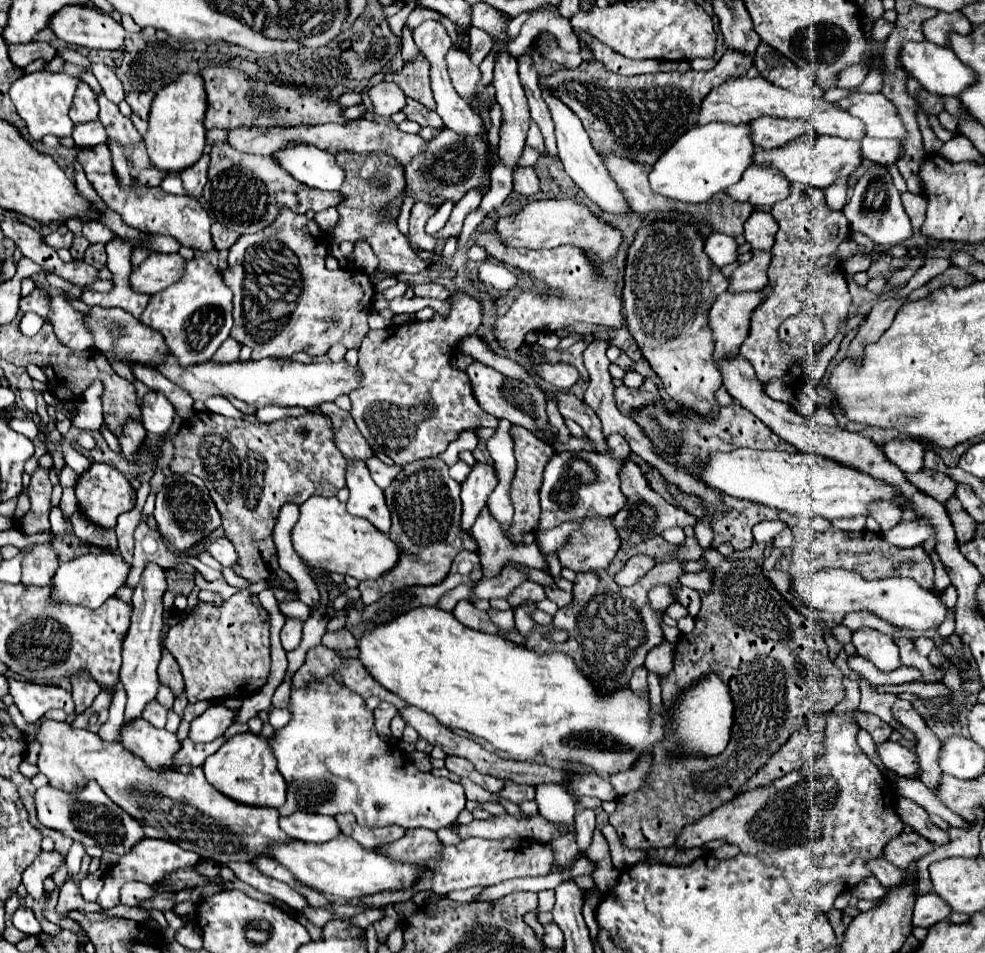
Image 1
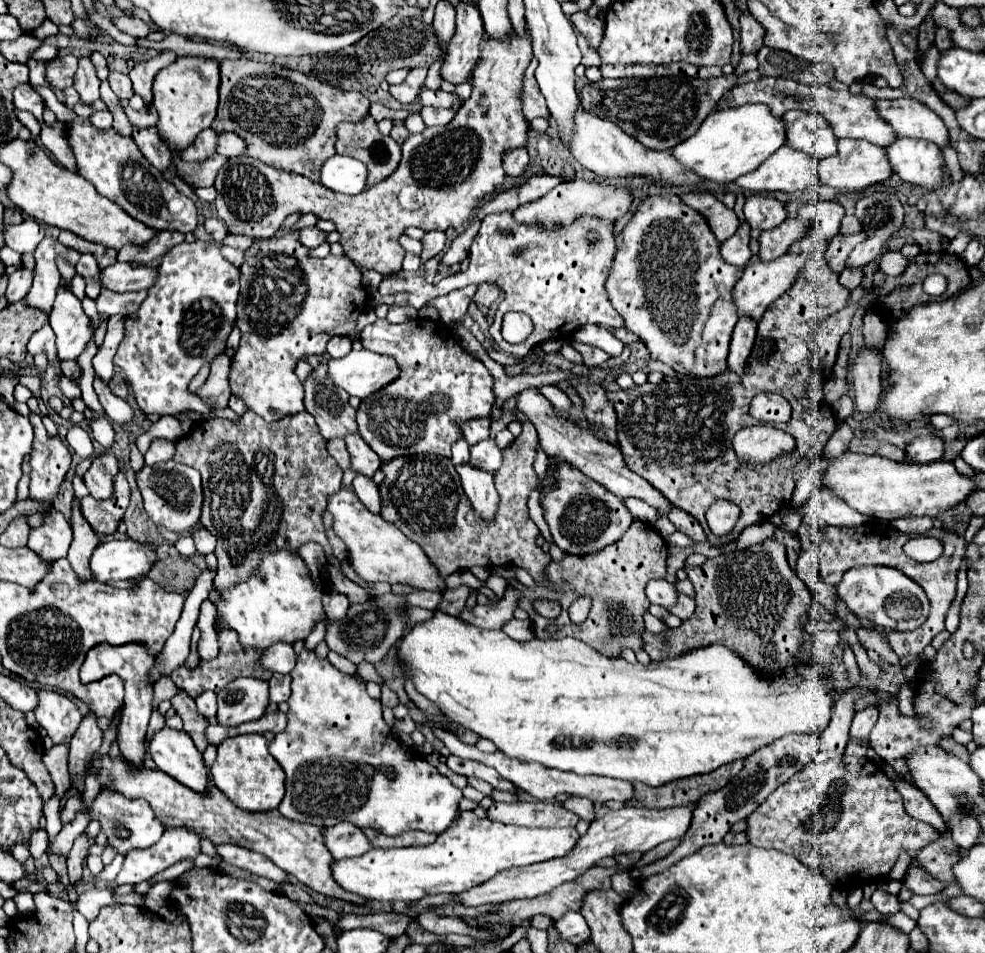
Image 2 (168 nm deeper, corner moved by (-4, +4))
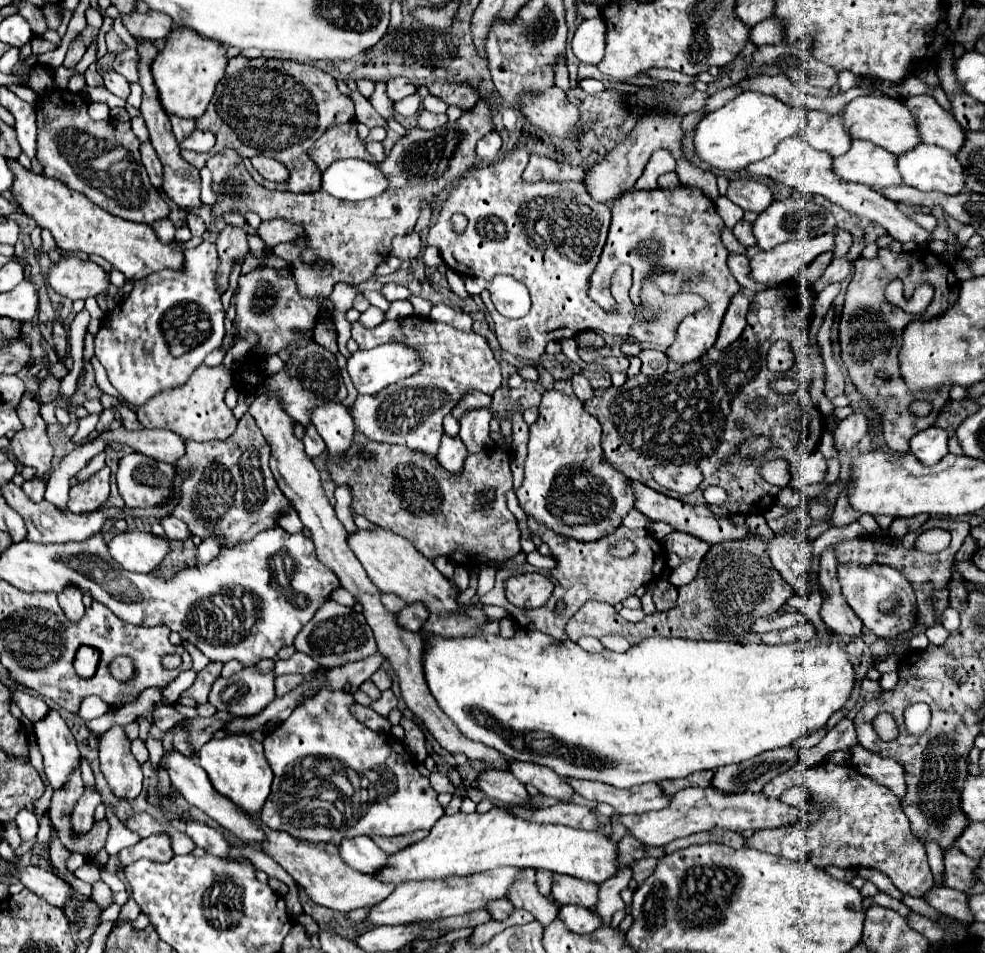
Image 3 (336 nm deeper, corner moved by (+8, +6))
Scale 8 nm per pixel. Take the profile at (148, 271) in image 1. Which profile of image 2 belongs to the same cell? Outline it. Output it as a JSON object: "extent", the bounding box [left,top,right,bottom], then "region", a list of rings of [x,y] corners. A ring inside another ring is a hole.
{"extent":[100,263,158,293],"region":[[[114,263],[100,271],[102,287],[108,287],[116,293],[150,289],[156,283],[156,279],[158,279],[158,267],[146,267],[146,265],[132,267],[130,263]]]}

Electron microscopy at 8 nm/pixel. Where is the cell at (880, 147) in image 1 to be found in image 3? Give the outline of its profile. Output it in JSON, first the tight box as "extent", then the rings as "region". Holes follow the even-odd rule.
{"extent":[898,143,966,195],"region":[[[922,143],[922,147],[914,147],[914,151],[900,155],[898,169],[902,171],[904,183],[920,191],[942,191],[948,195],[958,195],[966,191],[966,173],[964,173],[964,167],[958,163],[956,155],[934,145]]]}

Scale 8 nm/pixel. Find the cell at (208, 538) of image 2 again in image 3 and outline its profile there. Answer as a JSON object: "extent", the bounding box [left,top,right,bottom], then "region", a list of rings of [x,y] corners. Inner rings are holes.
{"extent":[160,517,190,541],"region":[[[164,517],[164,519],[160,521],[160,525],[164,527],[166,537],[172,539],[172,541],[184,541],[184,539],[190,537],[190,531],[188,531],[186,523],[182,523],[182,521],[176,519],[176,517]]]}

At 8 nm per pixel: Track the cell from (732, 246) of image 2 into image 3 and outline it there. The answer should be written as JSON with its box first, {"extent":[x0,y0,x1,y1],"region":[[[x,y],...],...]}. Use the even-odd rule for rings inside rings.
{"extent":[728,255,764,293],"region":[[[730,255],[728,267],[730,267],[734,279],[740,283],[742,289],[746,289],[746,291],[750,291],[750,293],[764,291],[762,285],[750,277],[750,259],[748,259],[746,255]]]}

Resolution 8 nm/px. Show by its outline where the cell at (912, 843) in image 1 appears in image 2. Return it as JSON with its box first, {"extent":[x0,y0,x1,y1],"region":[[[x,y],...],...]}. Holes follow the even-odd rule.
{"extent":[916,835,960,883],"region":[[[942,835],[940,839],[932,841],[924,849],[920,849],[916,855],[918,865],[942,883],[954,881],[954,875],[950,873],[950,869],[952,869],[954,861],[958,861],[958,859],[960,859],[958,845],[948,835]]]}

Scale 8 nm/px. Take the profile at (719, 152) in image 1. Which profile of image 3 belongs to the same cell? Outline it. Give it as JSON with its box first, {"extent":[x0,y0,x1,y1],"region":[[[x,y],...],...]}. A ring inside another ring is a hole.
{"extent":[694,91,806,171],"region":[[[744,91],[724,107],[714,113],[708,113],[694,135],[696,153],[702,161],[712,165],[714,169],[730,169],[740,171],[750,163],[766,159],[774,153],[776,145],[792,135],[800,127],[806,125],[806,109],[794,109],[772,95],[764,95],[760,91]]]}

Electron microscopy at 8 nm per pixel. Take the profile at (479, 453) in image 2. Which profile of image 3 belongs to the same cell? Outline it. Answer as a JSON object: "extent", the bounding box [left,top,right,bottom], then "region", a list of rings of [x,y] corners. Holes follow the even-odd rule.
{"extent":[460,407,492,453],"region":[[[480,407],[464,413],[460,417],[460,437],[468,447],[468,453],[478,453],[484,451],[490,439],[490,419],[492,419],[492,409],[490,407]]]}

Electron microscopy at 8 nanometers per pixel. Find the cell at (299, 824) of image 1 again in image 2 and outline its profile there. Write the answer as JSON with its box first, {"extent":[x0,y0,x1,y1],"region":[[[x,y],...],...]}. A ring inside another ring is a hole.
{"extent":[320,821,372,859],"region":[[[340,821],[332,827],[322,827],[320,831],[324,837],[324,845],[328,847],[334,859],[356,857],[366,853],[366,849],[372,849],[366,835],[356,825],[350,825],[348,821]]]}

